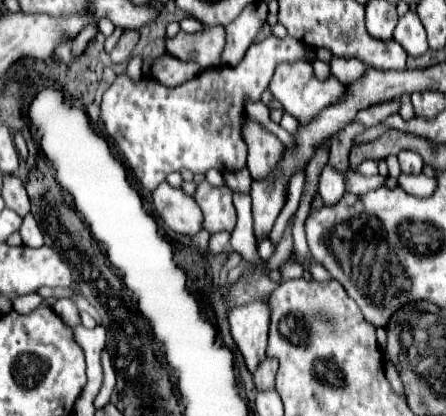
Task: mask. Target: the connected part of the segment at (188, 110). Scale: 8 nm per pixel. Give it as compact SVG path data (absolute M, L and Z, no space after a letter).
M268 35L264 41L250 45L240 65L202 71L198 77L172 89L160 85L156 79L144 77L130 81L130 77L118 75L102 99L106 133L114 139L138 181L150 191L156 189L168 173L180 171L182 167L196 175L204 175L212 167L218 171L224 167L244 167L246 143L240 133L244 99L260 99L278 61L300 61L304 55L306 47L294 41L294 37L276 39Z

